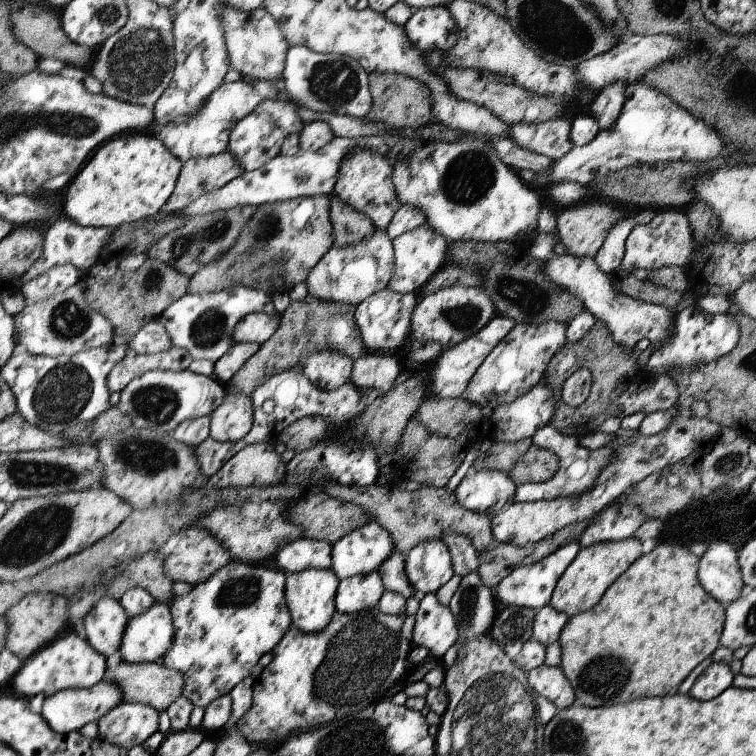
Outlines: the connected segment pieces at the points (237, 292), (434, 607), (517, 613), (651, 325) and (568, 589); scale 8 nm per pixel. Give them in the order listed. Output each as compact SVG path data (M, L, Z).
M242 285L226 288L220 292L190 294L170 305L159 320L169 332L173 346L185 348L196 360L210 360L214 363L215 377L226 384L233 374L252 356L261 343L239 342L232 340L232 332L236 324L250 313L266 313L279 318L274 310L270 295L260 289L251 289Z
M437 593L426 594L415 615L412 645L424 647L430 655L441 658L458 637L458 624L450 607L438 602Z
M516 605L506 606L494 618L488 635L503 647L516 642L524 644L532 639L538 611Z
M552 254L544 261L544 274L565 288L566 296L580 298L586 310L608 328L612 340L618 346L633 348L642 338L648 338L654 346L662 342L672 326L672 316L668 307L647 303L636 298L616 292L610 274L602 272L595 258L578 258L570 254Z
M632 537L616 542L594 544L590 548L580 548L576 558L557 582L549 604L554 610L567 614L569 618L582 614L582 612L588 612L602 600L606 590L628 570L628 567L644 554L642 543L638 538Z

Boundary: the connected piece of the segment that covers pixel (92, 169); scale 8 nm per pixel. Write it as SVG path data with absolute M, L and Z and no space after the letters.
M149 132L124 133L99 146L64 190L62 214L80 226L118 229L153 217L176 190L182 162Z

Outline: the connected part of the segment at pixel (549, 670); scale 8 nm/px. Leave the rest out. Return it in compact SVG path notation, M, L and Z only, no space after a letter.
M544 664L530 670L527 674L527 684L531 686L532 692L548 698L559 711L574 704L574 687L559 666Z

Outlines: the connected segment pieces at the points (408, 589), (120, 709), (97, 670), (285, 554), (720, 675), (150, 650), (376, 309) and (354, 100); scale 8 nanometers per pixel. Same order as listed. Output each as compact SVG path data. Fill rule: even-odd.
M395 550L390 554L390 558L386 558L386 562L382 562L382 566L377 571L382 577L386 591L397 592L407 600L417 591L413 590L406 576L404 563L405 557L400 556L400 552Z
M124 701L97 724L98 736L130 750L158 730L158 712L153 706Z
M82 633L61 634L54 642L23 662L22 668L13 678L14 693L20 698L32 699L39 693L53 697L62 690L90 688L103 680L104 668L104 655L94 650Z
M306 537L290 542L274 557L278 568L288 576L311 568L330 570L332 545L329 542Z
M712 662L706 670L696 678L689 690L689 695L696 700L712 700L722 694L729 686L732 686L733 678L729 664L724 662Z
M155 602L148 612L129 618L126 632L122 636L121 652L110 657L110 668L114 668L120 661L138 664L162 660L173 648L176 634L170 604Z
M386 287L384 290L371 294L355 308L355 322L364 346L369 352L376 350L396 350L401 346L408 347L411 339L411 318L416 308L415 292L402 294Z
M308 46L289 48L281 87L296 106L310 108L318 114L342 114L352 118L364 118L373 104L368 72L358 61L347 55L317 53Z

